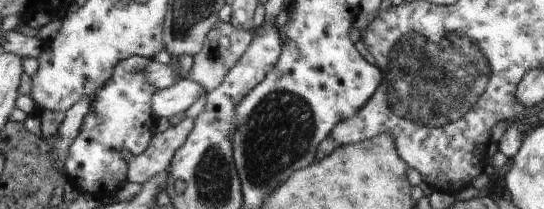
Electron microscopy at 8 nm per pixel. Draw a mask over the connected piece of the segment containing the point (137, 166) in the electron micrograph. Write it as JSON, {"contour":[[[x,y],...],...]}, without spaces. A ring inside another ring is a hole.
{"contour":[[[182,116],[176,126],[171,126],[164,132],[156,133],[148,148],[140,156],[129,161],[127,182],[144,184],[154,176],[166,173],[174,154],[186,142],[192,128],[194,128],[194,120]]]}

